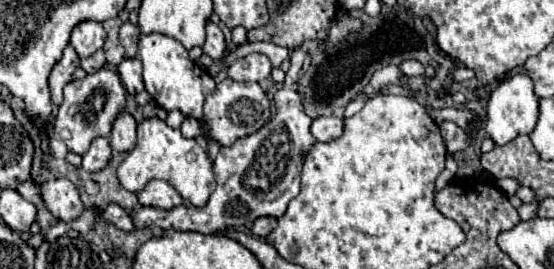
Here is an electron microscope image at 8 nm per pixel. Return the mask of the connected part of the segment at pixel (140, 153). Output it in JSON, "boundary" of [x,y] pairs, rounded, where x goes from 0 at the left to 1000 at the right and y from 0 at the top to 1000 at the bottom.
{"boundary":[[[287,435],[258,442],[247,465],[247,539],[218,599],[211,628],[211,658],[215,680],[240,717],[255,710],[273,665],[298,665],[323,710],[330,740],[341,740],[352,770],[366,770],[388,695],[384,621],[370,554],[352,517],[330,509],[327,480],[305,472]]]}

